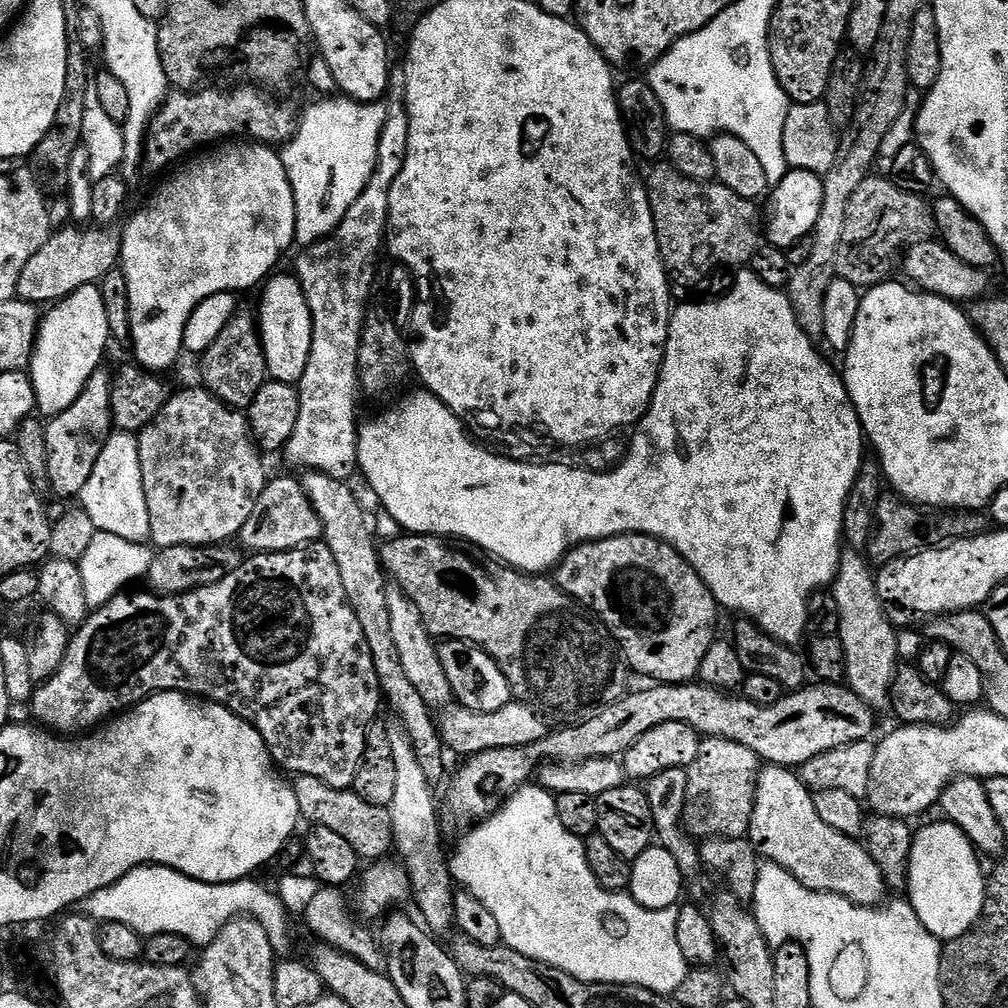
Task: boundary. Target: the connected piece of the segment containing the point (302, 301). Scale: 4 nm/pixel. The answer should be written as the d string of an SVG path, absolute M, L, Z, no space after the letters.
M273 275L263 285L258 307L260 340L264 344L264 357L268 363L271 379L285 382L295 381L306 370L306 362L312 345L312 319L310 306L295 275Z

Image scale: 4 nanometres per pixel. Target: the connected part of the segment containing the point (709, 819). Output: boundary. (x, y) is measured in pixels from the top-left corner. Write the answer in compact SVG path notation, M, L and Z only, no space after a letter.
M721 736L701 739L698 758L687 768L689 786L683 828L697 841L714 838L742 840L747 837L750 818L754 814L756 783L762 761L746 746L730 742Z

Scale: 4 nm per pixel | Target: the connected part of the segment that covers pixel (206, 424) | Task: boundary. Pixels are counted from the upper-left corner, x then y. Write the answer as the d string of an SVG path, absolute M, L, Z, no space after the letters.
M203 386L188 388L185 392L177 391L173 394L166 402L166 406L162 406L158 418L154 418L154 422L147 424L138 433L138 462L142 466L142 486L146 490L146 510L150 510L151 543L157 549L169 548L170 546L200 548L203 544L222 544L239 537L242 526L246 526L246 518L250 518L250 514L254 514L254 506L270 479L269 473L264 473L263 458L265 459L261 449L252 438L252 432L248 428L248 417L243 411L229 408L217 396L212 396Z

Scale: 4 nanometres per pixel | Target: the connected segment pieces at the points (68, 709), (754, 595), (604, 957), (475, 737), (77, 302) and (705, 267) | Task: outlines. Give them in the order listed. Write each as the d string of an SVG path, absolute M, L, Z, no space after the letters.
M313 542L303 548L292 548L289 552L249 555L244 563L238 566L238 570L234 570L234 574L226 574L226 578L222 578L217 584L195 588L193 592L183 592L180 596L162 596L151 590L130 591L132 590L120 592L101 608L95 609L88 619L75 629L57 672L32 693L30 709L32 708L36 715L37 725L56 734L84 734L95 729L101 722L139 704L141 700L155 696L157 692L182 692L205 702L220 704L238 718L242 718L245 724L253 724L262 734L277 769L285 773L292 772L293 777L318 778L326 782L326 786L351 789L358 774L358 766L362 762L362 754L366 750L368 728L377 719L376 711L380 704L382 708L382 693L378 674L374 670L374 658L370 658L370 646L366 646L366 634L362 634L362 625L346 598L338 562L334 562L334 554L330 554L325 544Z
M751 270L741 271L740 274L736 285L721 300L712 300L709 304L684 304L681 308L679 305L673 311L652 405L635 429L636 437L628 448L628 457L613 472L587 472L584 468L571 468L568 464L523 464L520 460L495 456L482 445L475 444L460 421L463 419L427 390L410 393L389 412L374 417L369 424L359 425L356 438L358 472L364 476L370 492L372 488L373 494L380 499L379 507L388 511L405 533L455 538L483 550L510 568L519 568L521 572L529 574L544 574L547 568L555 569L563 560L566 550L575 548L577 544L588 544L591 540L627 536L630 532L664 540L674 550L678 550L686 562L690 562L702 582L706 582L721 609L740 612L736 614L752 620L762 631L775 640L781 640L783 644L799 645L799 640L805 639L804 632L809 631L808 599L815 592L827 589L836 579L844 535L844 507L852 483L860 473L860 465L866 460L866 437L841 373L837 369L835 372L820 357L816 349L819 347L810 338L806 338L802 326L798 326L787 291L766 286L766 282L759 280Z
M529 782L513 796L509 796L506 803L493 816L479 821L475 826L469 827L468 830L469 832L461 838L456 853L451 853L450 856L452 879L463 891L470 893L474 898L478 898L478 902L482 902L482 906L486 906L486 910L490 910L490 914L494 914L494 918L498 922L501 941L506 946L518 950L518 954L526 954L526 958L534 958L538 962L546 962L558 970L566 970L566 974L578 978L582 982L590 982L591 984L633 984L661 994L675 994L678 986L682 986L682 982L688 977L690 965L684 959L682 950L678 950L677 909L667 908L655 912L641 906L630 894L606 891L598 882L598 878L594 878L594 874L590 870L590 862L586 862L584 841L579 840L574 834L570 834L570 830L566 830L566 826L562 826L562 821L558 819L558 806L556 805L556 796L553 793L540 787L536 782Z
M510 702L497 712L472 712L463 706L449 707L439 717L438 729L445 749L452 751L453 748L460 758L467 758L486 750L530 746L548 736L550 724L547 723L549 721L529 704Z
M87 284L74 290L74 294L70 294L65 300L56 301L43 313L36 333L36 346L32 349L30 375L36 391L37 409L41 413L44 411L45 417L51 418L62 414L62 410L67 410L78 398L78 394L82 394L86 382L96 369L105 363L104 351L107 350L108 344L110 345L110 337L106 322L106 306L102 302L102 294L97 285Z
M667 162L657 163L653 168L656 169L648 180L646 176L648 201L660 257L673 281L696 284L715 268L751 265L762 243L762 212L753 201L734 194L725 184L686 178L686 174Z

